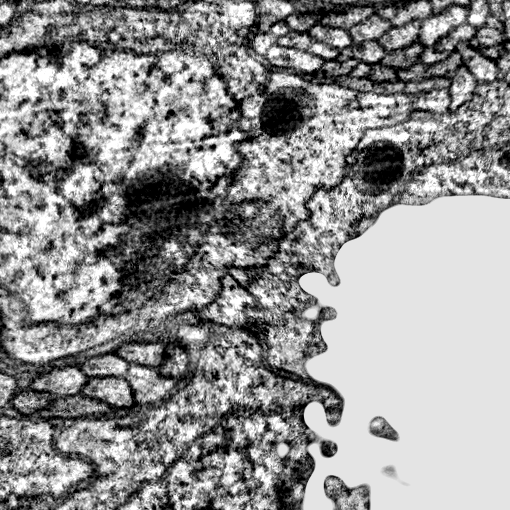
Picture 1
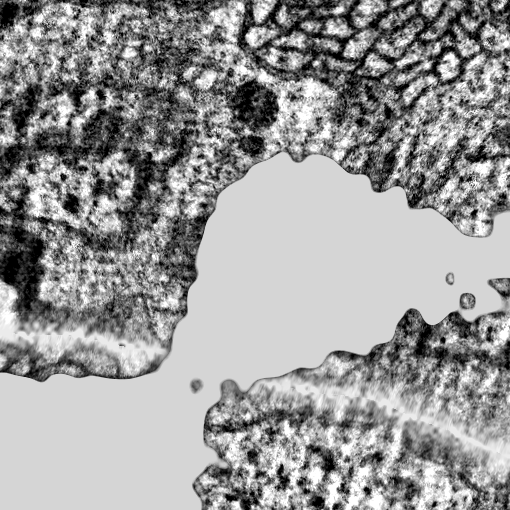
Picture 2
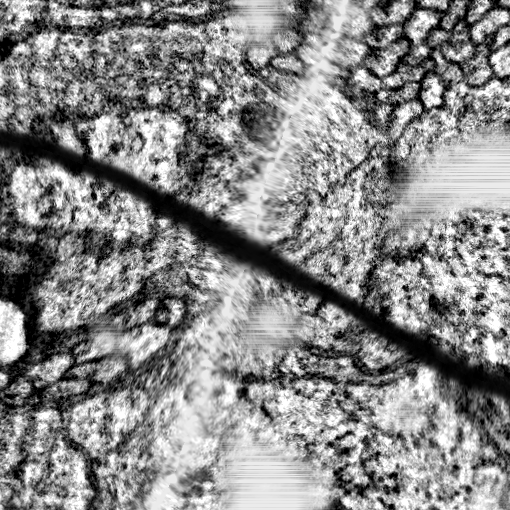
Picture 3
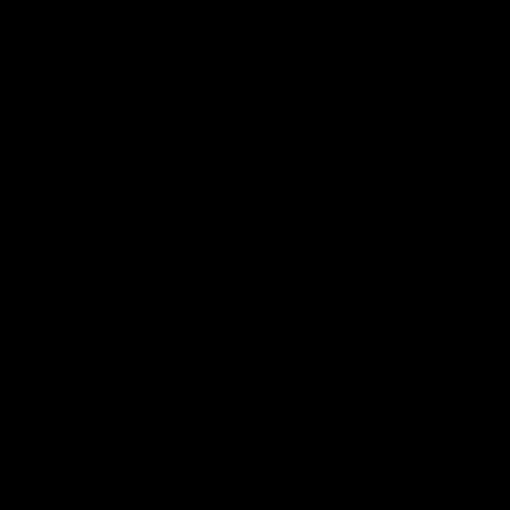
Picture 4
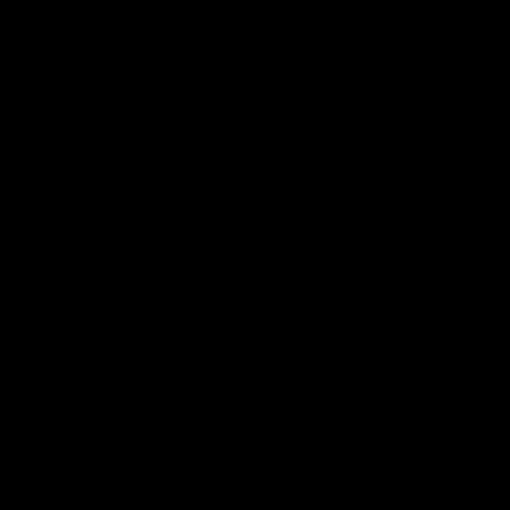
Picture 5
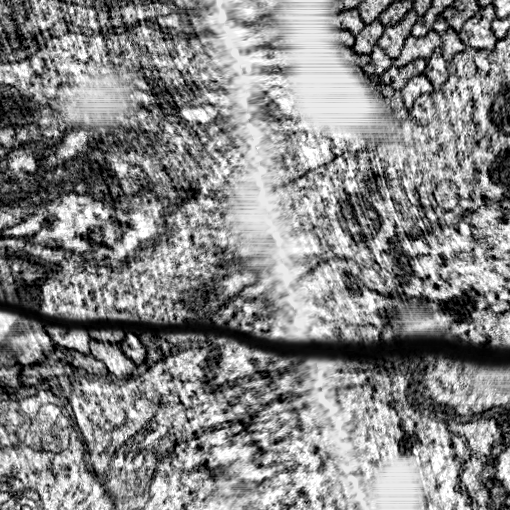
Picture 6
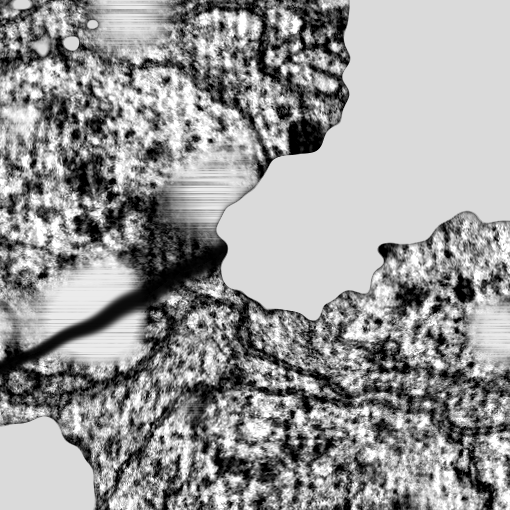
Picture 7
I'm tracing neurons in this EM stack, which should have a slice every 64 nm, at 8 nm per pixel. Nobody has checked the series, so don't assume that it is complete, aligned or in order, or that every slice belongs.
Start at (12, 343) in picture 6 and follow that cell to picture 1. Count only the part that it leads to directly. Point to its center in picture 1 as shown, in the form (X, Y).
(64, 381)

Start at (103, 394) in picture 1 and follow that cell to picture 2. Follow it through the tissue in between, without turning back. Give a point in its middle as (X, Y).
(99, 365)

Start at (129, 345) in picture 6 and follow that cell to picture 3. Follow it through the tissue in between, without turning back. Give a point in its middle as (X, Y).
(171, 309)

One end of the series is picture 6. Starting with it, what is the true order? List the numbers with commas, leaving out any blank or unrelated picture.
6, 2, 3, 7, 1

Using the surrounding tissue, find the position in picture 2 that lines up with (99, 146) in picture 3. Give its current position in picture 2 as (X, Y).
(89, 107)

